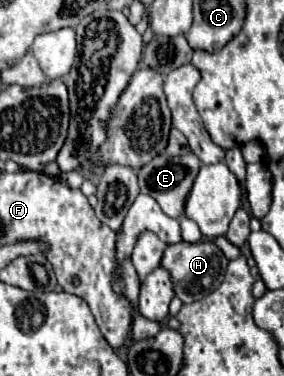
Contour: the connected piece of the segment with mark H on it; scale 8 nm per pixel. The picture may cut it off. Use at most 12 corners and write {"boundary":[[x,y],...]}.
{"boundary":[[210,240],[166,248],[160,266],[188,304],[222,284],[228,258]]}

